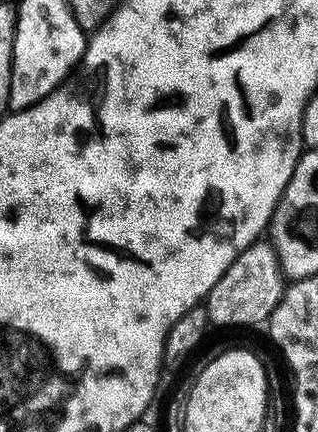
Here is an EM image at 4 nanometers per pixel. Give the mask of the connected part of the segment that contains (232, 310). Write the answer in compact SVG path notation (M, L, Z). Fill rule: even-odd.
M259 241L252 244L216 281L204 300L204 306L209 322L218 327L254 327L257 323L265 324L276 305L282 299L284 276L278 266L278 258L269 242Z

